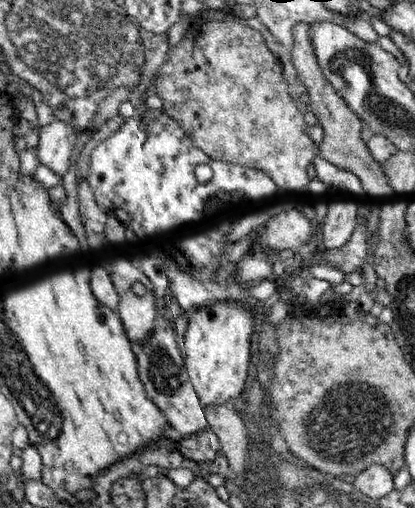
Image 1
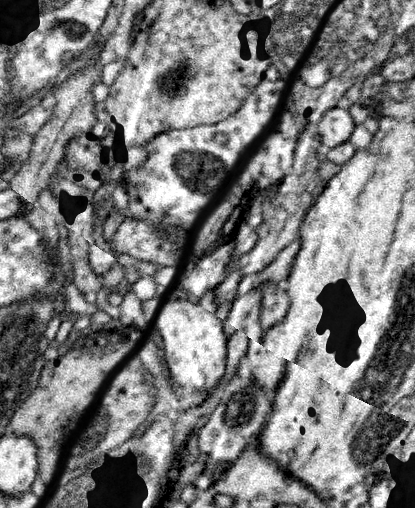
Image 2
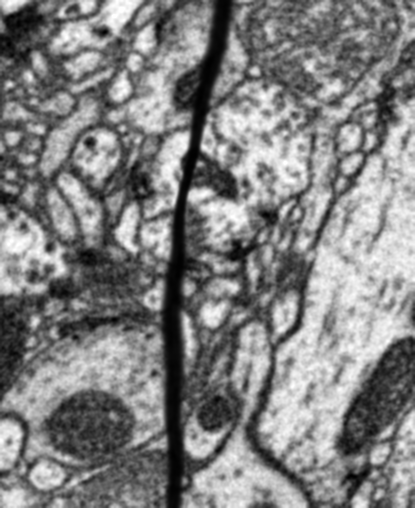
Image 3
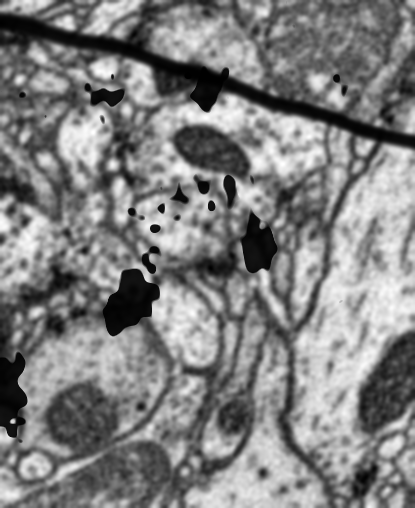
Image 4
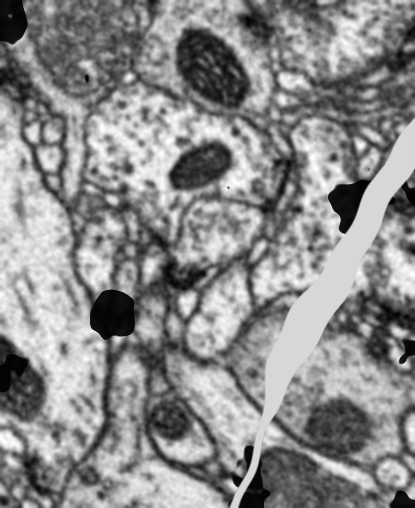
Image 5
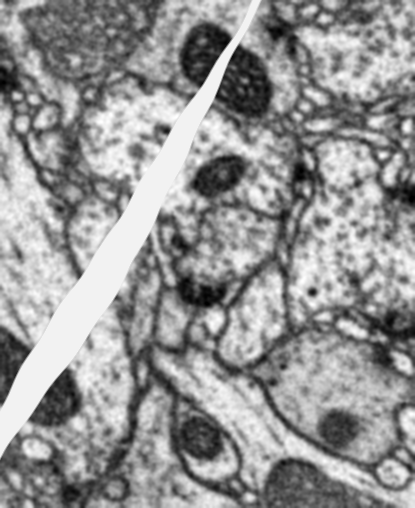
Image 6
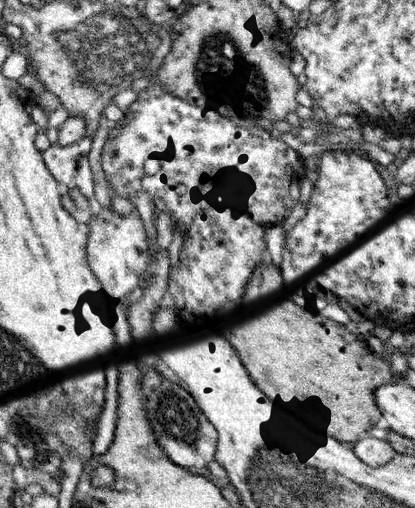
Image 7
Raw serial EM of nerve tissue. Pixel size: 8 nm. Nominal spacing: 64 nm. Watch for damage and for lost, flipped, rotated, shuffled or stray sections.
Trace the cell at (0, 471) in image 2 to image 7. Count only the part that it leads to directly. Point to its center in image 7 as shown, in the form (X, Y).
(411, 413)

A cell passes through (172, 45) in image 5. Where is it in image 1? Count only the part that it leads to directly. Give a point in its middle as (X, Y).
(223, 86)

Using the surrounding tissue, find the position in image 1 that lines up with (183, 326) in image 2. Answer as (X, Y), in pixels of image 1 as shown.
(232, 325)

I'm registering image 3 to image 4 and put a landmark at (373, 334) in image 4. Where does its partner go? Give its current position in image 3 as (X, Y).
(361, 342)

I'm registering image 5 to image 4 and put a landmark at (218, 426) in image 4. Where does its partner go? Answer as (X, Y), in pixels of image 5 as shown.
(182, 425)

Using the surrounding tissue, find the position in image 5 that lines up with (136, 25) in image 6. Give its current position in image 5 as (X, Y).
(140, 28)

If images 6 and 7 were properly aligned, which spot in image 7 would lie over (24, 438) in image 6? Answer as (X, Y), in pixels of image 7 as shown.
(6, 416)

